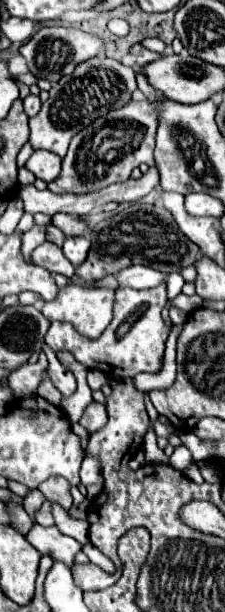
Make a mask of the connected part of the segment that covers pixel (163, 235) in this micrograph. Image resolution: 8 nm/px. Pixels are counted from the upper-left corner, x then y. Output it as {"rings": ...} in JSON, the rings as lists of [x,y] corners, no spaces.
{"rings":[[[132,202],[120,208],[120,212],[112,218],[106,218],[92,228],[92,248],[88,252],[88,258],[76,268],[76,274],[84,282],[96,282],[132,264],[150,266],[154,270],[170,274],[194,264],[198,252],[200,248],[186,238],[186,234],[176,226],[176,220],[164,206]]]}

